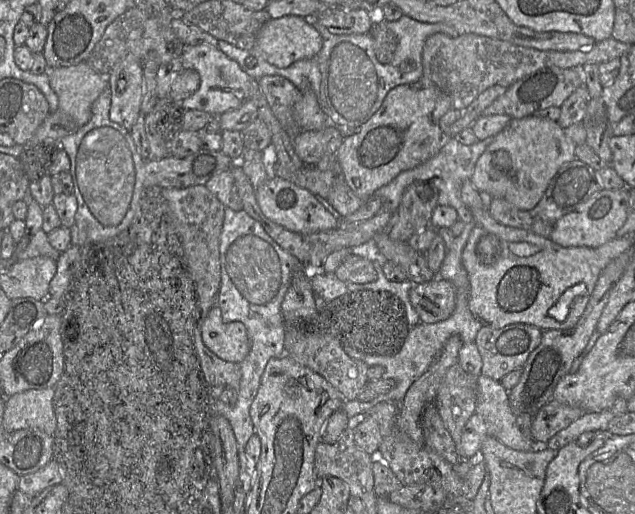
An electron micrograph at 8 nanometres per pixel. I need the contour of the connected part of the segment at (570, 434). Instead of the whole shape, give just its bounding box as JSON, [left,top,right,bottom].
[547,410,616,450]

